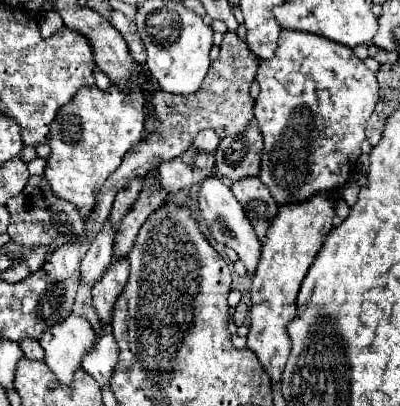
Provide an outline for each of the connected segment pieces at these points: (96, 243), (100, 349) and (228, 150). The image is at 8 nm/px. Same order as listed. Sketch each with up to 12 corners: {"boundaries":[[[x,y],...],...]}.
{"boundaries":[[[109,222],[81,260],[81,282],[89,288],[107,272],[113,254]],[[113,334],[97,338],[93,354],[85,356],[83,370],[99,384],[111,388],[117,366]],[[257,122],[215,152],[225,182],[257,176],[263,138]]]}

